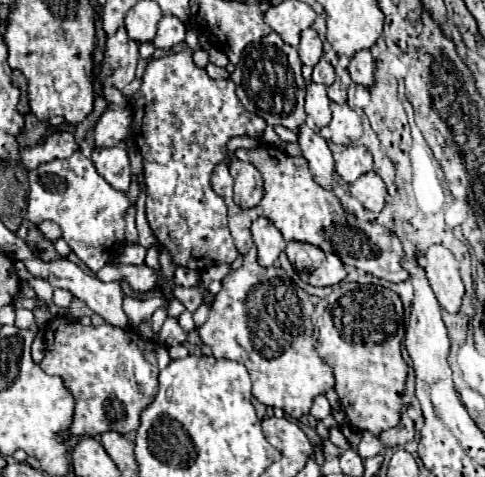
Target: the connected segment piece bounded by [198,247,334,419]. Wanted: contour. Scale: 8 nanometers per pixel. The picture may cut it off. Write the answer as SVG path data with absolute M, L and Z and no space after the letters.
M252 247L244 255L244 263L240 269L230 271L222 279L222 289L214 297L208 321L198 329L202 343L212 349L216 359L230 359L242 363L252 379L252 395L264 403L266 407L278 407L286 415L300 419L310 411L312 399L316 395L324 395L330 387L334 387L332 369L318 357L312 343L312 323L310 315L314 313L314 305L310 303L310 295L292 283L280 267L260 267L256 261L256 247Z

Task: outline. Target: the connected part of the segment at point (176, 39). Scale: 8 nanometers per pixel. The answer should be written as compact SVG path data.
M162 17L158 23L158 33L154 39L154 47L158 49L172 49L174 45L184 41L184 23L176 17Z

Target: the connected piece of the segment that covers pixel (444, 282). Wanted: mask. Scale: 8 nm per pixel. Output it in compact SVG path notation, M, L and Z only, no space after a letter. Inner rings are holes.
M432 245L424 255L424 269L438 303L448 313L456 313L464 297L464 283L452 251L442 245Z

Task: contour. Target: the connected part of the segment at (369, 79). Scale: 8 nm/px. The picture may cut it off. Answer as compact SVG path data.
M368 49L354 53L354 57L350 59L348 73L354 83L360 83L364 87L370 87L374 83L374 57Z

